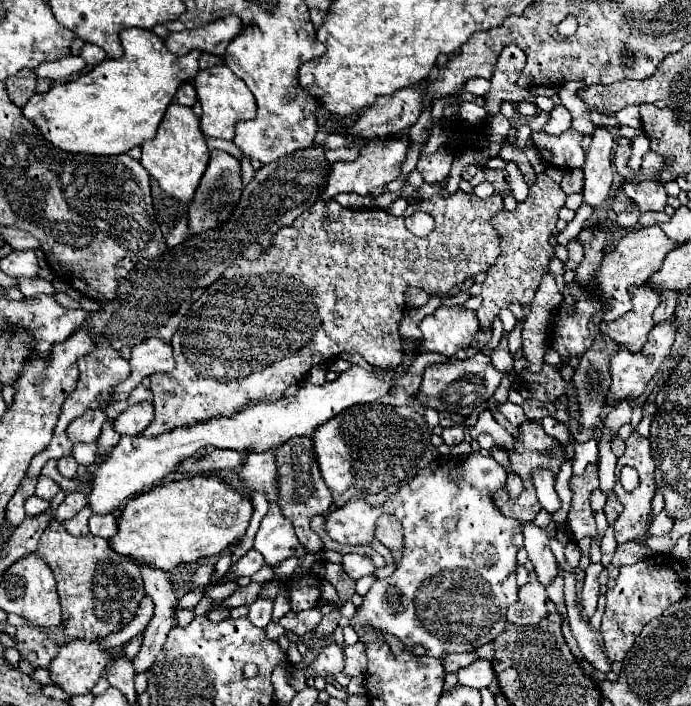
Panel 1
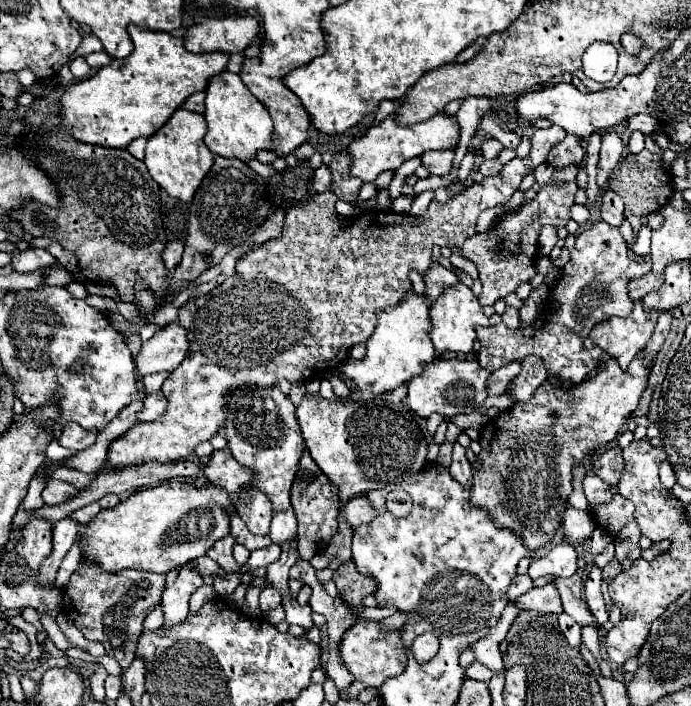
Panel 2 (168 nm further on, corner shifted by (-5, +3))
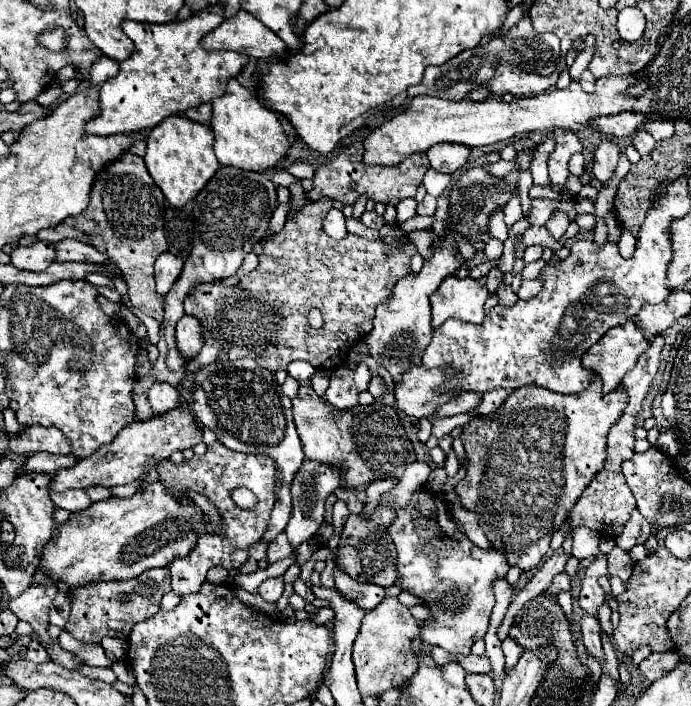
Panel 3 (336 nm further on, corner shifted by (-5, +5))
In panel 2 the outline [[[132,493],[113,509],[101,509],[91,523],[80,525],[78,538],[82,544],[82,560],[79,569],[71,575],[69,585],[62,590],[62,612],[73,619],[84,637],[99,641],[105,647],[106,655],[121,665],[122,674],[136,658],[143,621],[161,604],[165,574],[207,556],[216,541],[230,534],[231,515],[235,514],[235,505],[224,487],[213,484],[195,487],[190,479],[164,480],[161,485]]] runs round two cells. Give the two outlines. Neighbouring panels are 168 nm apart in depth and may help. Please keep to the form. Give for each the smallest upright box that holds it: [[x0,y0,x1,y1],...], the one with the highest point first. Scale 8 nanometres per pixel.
[[79,478,235,574],[62,558,165,674]]

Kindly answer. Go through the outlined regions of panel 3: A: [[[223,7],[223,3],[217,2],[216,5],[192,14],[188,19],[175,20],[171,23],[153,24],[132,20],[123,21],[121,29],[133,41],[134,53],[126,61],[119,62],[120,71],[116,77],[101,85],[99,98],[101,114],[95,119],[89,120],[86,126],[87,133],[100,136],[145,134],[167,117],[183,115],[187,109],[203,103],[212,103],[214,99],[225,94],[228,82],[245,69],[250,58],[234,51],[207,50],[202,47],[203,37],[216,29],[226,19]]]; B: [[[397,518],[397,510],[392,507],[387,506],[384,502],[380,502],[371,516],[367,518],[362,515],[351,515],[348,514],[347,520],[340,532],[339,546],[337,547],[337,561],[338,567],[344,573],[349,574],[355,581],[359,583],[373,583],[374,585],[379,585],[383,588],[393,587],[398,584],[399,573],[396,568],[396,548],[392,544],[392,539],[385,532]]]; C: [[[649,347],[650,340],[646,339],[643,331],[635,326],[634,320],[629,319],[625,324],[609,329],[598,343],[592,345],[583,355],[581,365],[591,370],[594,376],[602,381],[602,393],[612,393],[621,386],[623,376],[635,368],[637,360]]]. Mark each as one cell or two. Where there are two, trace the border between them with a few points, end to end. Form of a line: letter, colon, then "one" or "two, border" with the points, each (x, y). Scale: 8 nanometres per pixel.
A: one
B: one
C: one

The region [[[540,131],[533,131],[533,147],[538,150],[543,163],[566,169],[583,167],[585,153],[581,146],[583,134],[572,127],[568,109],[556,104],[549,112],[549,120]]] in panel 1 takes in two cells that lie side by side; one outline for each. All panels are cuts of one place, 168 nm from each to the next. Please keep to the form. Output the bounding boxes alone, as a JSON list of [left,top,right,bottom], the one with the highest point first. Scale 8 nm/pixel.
[[540,103,572,136],[531,127,585,169]]

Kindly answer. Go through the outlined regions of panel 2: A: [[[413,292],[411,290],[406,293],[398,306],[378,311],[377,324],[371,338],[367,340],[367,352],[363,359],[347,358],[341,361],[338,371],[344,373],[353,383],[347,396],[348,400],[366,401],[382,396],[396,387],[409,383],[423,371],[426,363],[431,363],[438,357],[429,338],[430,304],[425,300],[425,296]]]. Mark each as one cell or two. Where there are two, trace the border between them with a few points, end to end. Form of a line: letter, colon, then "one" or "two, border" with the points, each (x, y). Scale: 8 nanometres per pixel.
A: one

